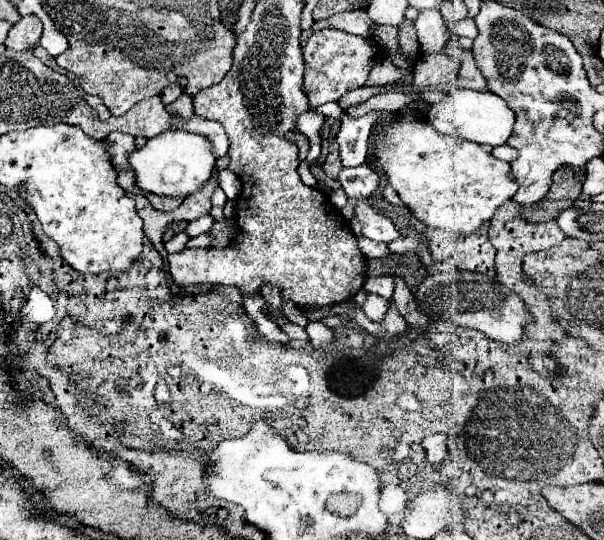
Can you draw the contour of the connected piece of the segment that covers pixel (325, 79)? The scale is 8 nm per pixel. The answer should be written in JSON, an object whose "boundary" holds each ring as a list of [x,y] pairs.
{"boundary":[[[339,30],[313,32],[303,46],[305,56],[305,82],[303,92],[309,98],[309,106],[321,106],[327,102],[337,102],[345,92],[361,88],[367,80],[369,70],[375,60],[375,42],[365,36],[355,36]]]}

